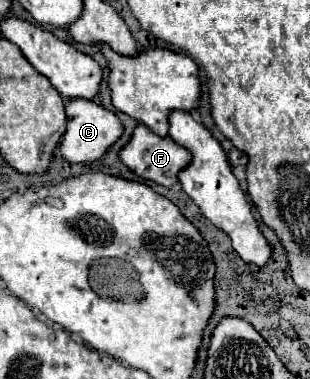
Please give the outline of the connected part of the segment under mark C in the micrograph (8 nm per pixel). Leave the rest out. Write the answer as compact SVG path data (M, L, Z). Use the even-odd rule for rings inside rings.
M68 100L66 102L66 118L68 126L62 134L62 140L58 144L58 152L68 162L92 162L98 160L122 134L122 124L118 116L92 100Z

